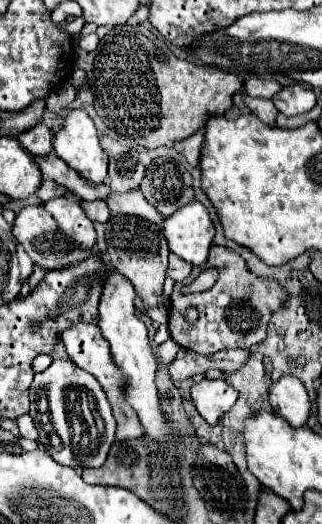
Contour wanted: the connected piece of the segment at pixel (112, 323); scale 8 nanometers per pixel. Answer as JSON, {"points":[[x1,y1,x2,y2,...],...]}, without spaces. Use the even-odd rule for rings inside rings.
{"points":[[109,271,107,279,103,281,103,293,99,301,99,329,103,331,103,337,111,345,111,355,115,359,115,365,129,377,127,381,127,403,133,405,133,409,139,413,141,425,145,427,145,435,151,439,167,439,171,437,171,427,163,417,163,411,159,407,159,395,155,387,155,369,157,361,153,357,149,339,147,339,147,327,137,317,135,305,135,289,133,285,117,271]]}

